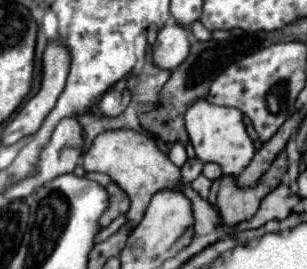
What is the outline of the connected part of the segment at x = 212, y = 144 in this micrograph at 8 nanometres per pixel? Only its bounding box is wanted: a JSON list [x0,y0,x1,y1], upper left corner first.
[185,100,255,176]

